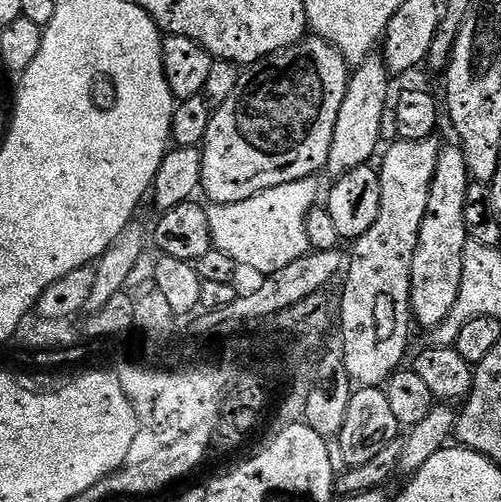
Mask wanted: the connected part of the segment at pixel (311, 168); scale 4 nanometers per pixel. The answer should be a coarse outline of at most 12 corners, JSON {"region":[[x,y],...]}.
{"region":[[304,38],[214,108],[202,194],[318,176],[348,78]]}

